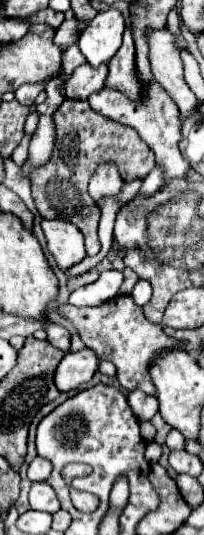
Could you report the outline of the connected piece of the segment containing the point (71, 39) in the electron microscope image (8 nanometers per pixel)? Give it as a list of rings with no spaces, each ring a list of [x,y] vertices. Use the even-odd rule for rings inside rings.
[[[77,17],[73,19],[65,19],[65,23],[55,31],[55,37],[53,37],[53,43],[57,47],[71,47],[71,45],[77,45],[79,41],[79,35],[81,31],[87,27],[87,21],[79,21]]]

